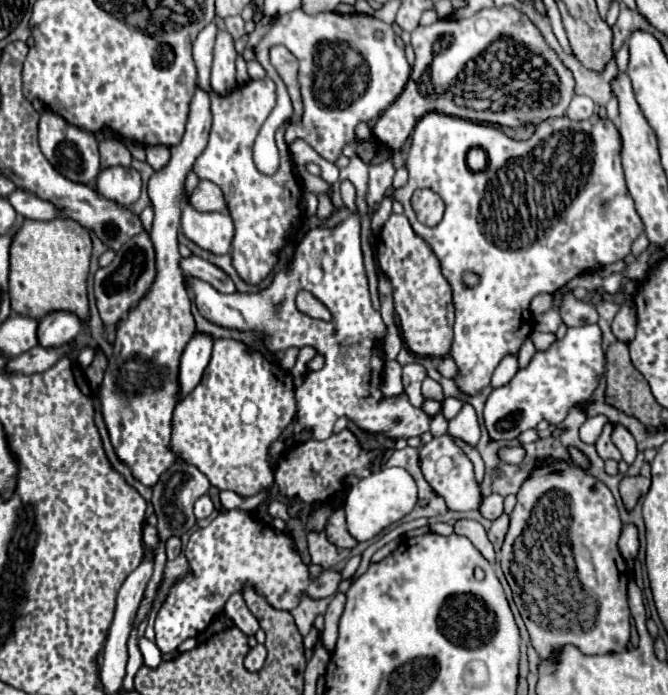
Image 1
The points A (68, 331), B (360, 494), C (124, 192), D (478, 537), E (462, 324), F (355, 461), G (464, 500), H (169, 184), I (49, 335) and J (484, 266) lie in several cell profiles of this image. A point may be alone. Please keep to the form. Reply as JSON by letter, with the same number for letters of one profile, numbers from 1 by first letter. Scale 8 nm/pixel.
{"A":1,"B":2,"C":3,"D":4,"E":5,"F":6,"G":7,"H":8,"I":1,"J":5}

